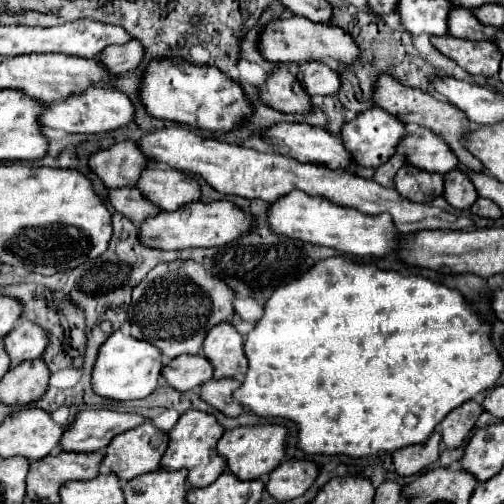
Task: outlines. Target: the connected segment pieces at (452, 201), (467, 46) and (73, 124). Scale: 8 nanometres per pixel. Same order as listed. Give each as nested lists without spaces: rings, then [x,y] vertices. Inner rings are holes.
[[[453,169],[451,173],[445,173],[445,193],[443,197],[447,199],[447,203],[455,209],[469,209],[475,201],[477,201],[477,191],[471,185],[471,179],[459,171]]]
[[[451,35],[431,37],[431,43],[449,59],[453,59],[459,67],[463,67],[469,75],[491,77],[499,73],[499,63],[503,53],[499,53],[493,41],[467,41]]]
[[[89,87],[81,95],[71,95],[65,101],[51,103],[51,107],[39,117],[39,123],[43,127],[63,129],[67,133],[107,133],[125,127],[133,119],[135,119],[135,105],[125,93],[109,87]]]

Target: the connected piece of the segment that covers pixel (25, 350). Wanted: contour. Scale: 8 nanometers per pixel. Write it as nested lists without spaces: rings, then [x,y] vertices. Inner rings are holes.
[[[21,319],[11,329],[11,333],[7,333],[7,337],[3,339],[3,345],[13,363],[21,363],[25,359],[31,361],[41,357],[41,353],[45,351],[47,333],[39,325]]]

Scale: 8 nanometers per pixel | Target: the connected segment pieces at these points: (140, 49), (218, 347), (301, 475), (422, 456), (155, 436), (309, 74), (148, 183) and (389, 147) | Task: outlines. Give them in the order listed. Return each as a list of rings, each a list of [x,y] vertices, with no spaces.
[[[129,41],[125,45],[111,45],[105,49],[105,53],[99,57],[99,61],[105,65],[105,69],[111,75],[127,73],[141,65],[145,57],[145,47],[139,41]]]
[[[231,323],[215,325],[205,341],[201,353],[213,365],[213,377],[243,379],[247,373],[247,357],[243,353],[243,337]]]
[[[295,459],[283,461],[277,469],[273,469],[269,473],[265,491],[269,491],[269,495],[279,503],[291,501],[291,499],[303,495],[311,487],[317,473],[319,473],[317,463],[295,461]]]
[[[433,431],[423,445],[409,445],[409,447],[397,449],[393,453],[395,471],[403,477],[421,473],[423,469],[427,469],[431,463],[439,459],[439,443],[441,443],[441,435]]]
[[[151,421],[119,433],[105,449],[101,465],[109,467],[121,481],[159,469],[159,459],[167,449],[167,433],[161,433]]]
[[[307,61],[299,65],[297,79],[303,83],[303,89],[315,97],[315,95],[335,95],[341,87],[337,71],[327,67],[319,61]]]
[[[149,162],[137,187],[163,211],[175,211],[201,199],[201,185],[193,175],[175,171],[162,163]]]
[[[377,107],[357,115],[357,119],[353,119],[353,121],[345,123],[343,131],[341,131],[341,139],[343,139],[345,147],[351,151],[353,159],[361,167],[379,167],[381,163],[385,163],[397,151],[403,137],[405,137],[405,123],[395,119],[385,109],[377,109]]]

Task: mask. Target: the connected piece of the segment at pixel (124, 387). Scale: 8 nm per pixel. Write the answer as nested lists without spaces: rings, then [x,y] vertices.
[[[121,331],[111,333],[111,337],[99,347],[97,361],[91,375],[91,387],[97,395],[115,399],[115,401],[129,401],[129,399],[143,399],[155,391],[159,373],[161,373],[161,351],[147,343],[133,339],[131,335],[123,335]]]

